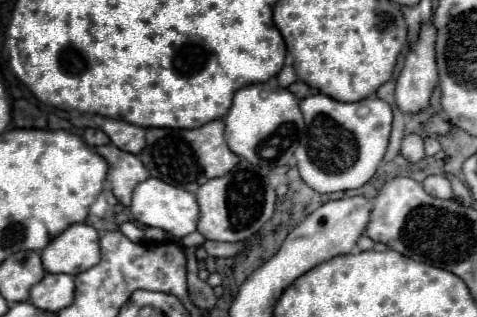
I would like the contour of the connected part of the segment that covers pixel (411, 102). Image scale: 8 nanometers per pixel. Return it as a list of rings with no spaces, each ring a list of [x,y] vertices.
[[[422,23],[418,41],[406,55],[404,69],[396,81],[396,103],[404,113],[418,113],[428,107],[428,99],[438,81],[434,43],[434,23]]]

